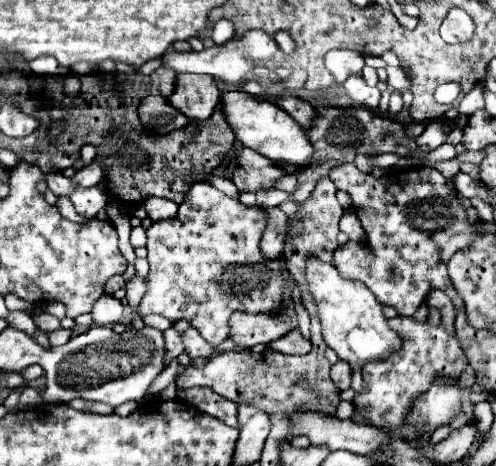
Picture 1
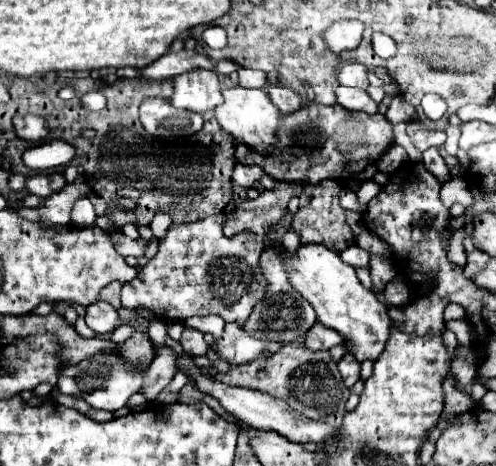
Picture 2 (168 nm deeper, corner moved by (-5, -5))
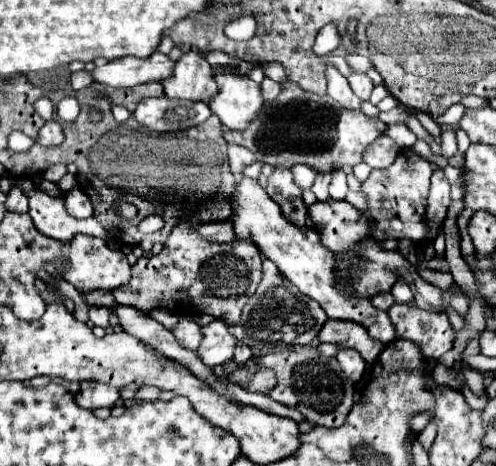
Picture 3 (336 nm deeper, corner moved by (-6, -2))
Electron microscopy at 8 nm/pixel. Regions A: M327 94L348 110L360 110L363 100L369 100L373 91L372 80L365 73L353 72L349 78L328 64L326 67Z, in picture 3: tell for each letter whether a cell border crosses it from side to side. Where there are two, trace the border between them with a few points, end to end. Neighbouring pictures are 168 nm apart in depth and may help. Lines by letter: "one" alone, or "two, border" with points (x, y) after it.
A: two, border (348, 78), (347, 81), (350, 88), (362, 100)

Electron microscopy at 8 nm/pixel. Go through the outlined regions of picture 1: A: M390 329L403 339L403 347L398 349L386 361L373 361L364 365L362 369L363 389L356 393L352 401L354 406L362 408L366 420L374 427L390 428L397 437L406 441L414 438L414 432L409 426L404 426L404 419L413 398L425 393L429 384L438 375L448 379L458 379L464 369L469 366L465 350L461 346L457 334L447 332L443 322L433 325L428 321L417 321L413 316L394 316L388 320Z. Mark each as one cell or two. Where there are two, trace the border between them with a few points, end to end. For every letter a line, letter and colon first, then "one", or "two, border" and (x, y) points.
A: one

